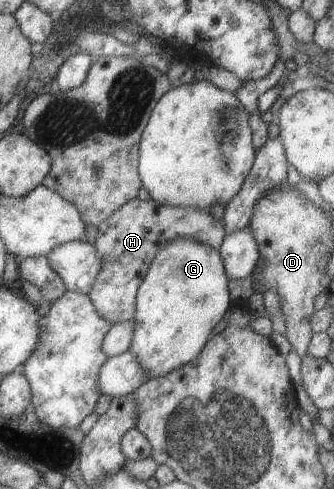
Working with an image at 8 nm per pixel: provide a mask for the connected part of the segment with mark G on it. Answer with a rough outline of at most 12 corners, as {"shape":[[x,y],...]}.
{"shape":[[178,237],[136,291],[149,379],[196,360],[232,306],[219,251]]}

